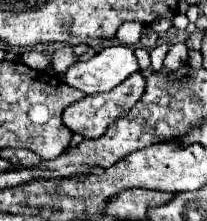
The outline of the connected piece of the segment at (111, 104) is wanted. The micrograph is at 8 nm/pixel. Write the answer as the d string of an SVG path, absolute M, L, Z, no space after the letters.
M136 72L136 74L132 74L132 78L126 78L120 86L112 88L110 92L104 92L104 94L90 94L90 96L82 98L80 102L68 106L68 108L64 110L64 114L62 114L62 120L64 120L64 124L66 124L72 132L82 134L84 138L100 138L100 136L106 132L106 128L108 128L108 124L110 124L112 120L116 120L118 116L126 114L126 112L138 102L138 98L144 94L144 84L146 84L144 78L140 76L140 72Z

